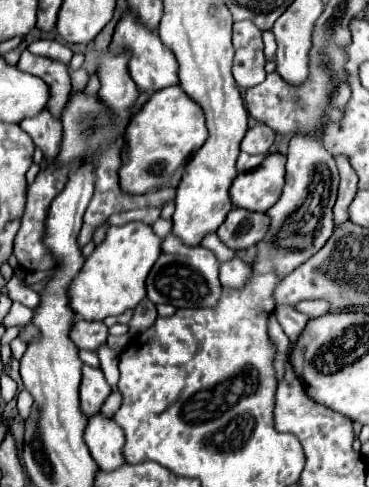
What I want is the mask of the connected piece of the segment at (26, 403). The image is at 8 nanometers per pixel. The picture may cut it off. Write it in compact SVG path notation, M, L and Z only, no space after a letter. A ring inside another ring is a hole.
M26 390L17 395L17 410L24 421L28 418L32 405L33 398Z

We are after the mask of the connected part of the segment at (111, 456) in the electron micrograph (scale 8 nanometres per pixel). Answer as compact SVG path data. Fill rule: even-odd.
M102 413L88 417L84 429L84 441L88 445L90 455L98 463L102 471L114 471L124 463L122 447L124 447L124 433L114 423L114 419L104 417Z

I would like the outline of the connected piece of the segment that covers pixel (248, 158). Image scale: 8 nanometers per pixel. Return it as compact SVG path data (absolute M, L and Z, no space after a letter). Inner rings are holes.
M240 153L238 157L238 163L236 163L236 169L238 171L250 171L254 167L258 167L262 163L262 155L248 155L248 153Z

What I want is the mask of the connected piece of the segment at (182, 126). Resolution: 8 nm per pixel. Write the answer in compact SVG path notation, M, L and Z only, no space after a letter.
M174 85L152 93L142 111L136 117L132 117L132 121L126 127L126 149L120 167L122 189L126 193L142 195L146 191L158 191L162 187L176 187L182 179L190 155L194 155L206 139L208 129L204 111L182 91L182 87Z

